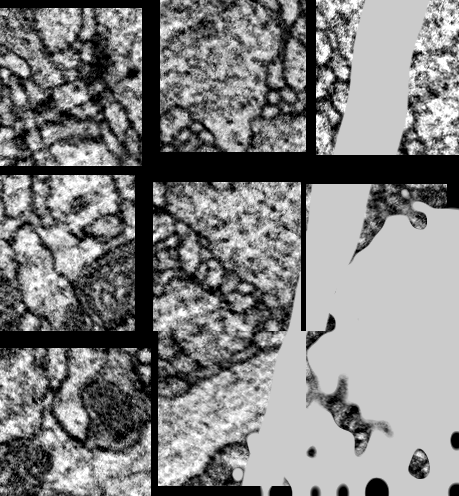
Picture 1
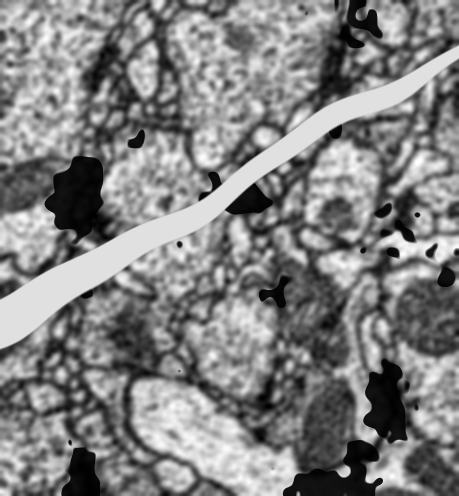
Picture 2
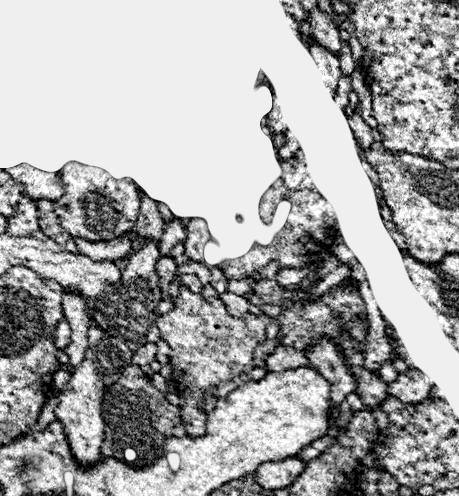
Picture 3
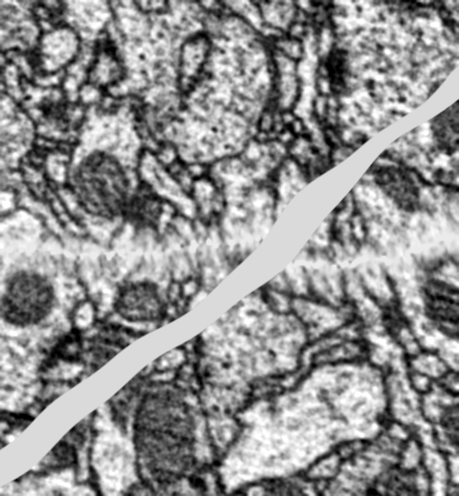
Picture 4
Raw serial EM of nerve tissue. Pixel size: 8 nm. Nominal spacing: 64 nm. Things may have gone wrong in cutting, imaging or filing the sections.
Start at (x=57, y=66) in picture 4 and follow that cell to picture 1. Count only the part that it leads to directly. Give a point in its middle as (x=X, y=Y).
(x=60, y=21)

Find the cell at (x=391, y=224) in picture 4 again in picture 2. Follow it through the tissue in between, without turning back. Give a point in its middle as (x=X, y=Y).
(x=30, y=215)

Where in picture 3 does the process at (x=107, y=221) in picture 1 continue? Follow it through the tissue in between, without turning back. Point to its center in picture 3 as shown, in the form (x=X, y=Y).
(x=113, y=250)

